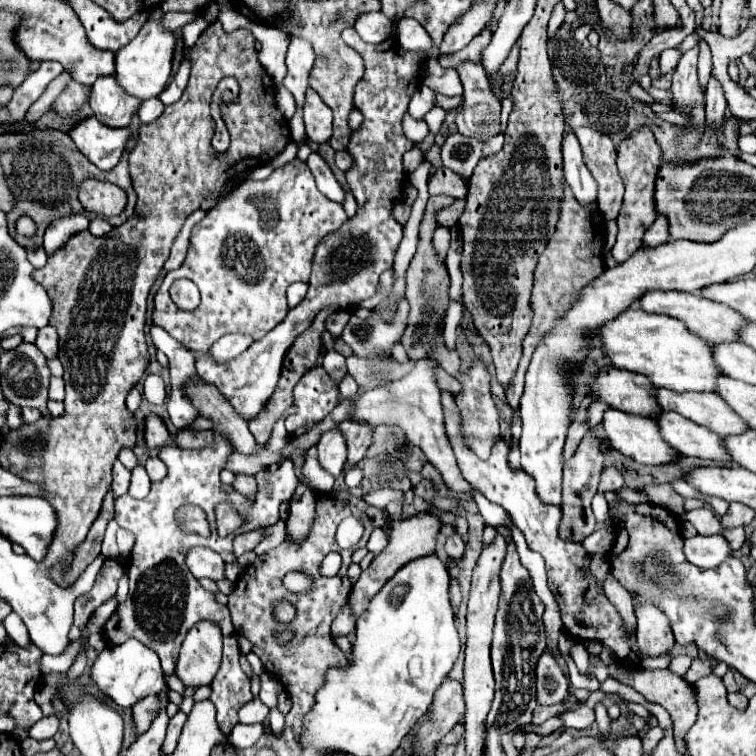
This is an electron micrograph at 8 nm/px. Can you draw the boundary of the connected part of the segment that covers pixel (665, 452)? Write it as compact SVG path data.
M608 408L604 412L604 418L602 418L602 430L606 432L606 442L610 448L622 452L624 456L634 458L640 464L668 464L678 456L678 452L672 450L662 440L662 436L658 434L658 426L654 426L654 422L650 418L642 418L636 414Z

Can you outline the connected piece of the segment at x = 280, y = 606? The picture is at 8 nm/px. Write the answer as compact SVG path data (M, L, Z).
M278 600L274 604L274 618L278 618L278 622L292 622L296 616L296 606L290 604L288 600Z

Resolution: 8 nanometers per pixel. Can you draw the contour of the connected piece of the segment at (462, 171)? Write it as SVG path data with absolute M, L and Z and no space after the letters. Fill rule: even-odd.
M456 132L450 134L442 146L442 164L460 174L464 180L468 180L478 160L496 154L502 148L502 144L504 134L498 134L488 142L474 142L474 138L466 138L460 132Z

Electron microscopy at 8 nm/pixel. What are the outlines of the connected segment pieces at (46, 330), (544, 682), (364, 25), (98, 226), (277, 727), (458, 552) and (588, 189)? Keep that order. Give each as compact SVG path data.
M44 326L38 330L36 346L42 350L42 354L48 360L56 358L56 354L58 354L58 332L54 330L54 326Z
M546 650L536 664L536 694L542 706L560 704L566 698L568 680L562 668L556 664L554 656Z
M366 12L366 14L358 16L354 28L364 42L378 44L390 36L392 22L382 12Z
M94 218L92 222L90 222L90 228L88 228L94 236L104 236L104 234L108 234L110 230L112 230L112 226L104 220L104 218Z
M273 708L269 713L269 722L272 726L272 732L278 736L282 734L282 728L284 728L284 714L278 710L278 708Z
M452 536L446 540L446 554L452 560L460 560L464 556L464 542L460 536Z
M568 126L562 140L562 156L564 156L564 178L570 184L574 196L582 204L590 204L596 200L596 182L588 172L586 164L582 162L580 142L574 130Z

